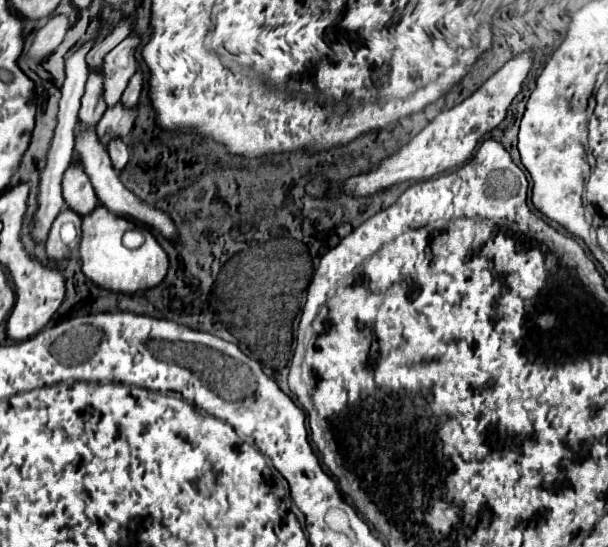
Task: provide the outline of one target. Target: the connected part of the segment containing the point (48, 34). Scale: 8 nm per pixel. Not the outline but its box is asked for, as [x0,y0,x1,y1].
[26,16,68,60]

